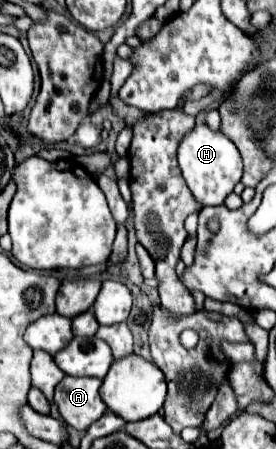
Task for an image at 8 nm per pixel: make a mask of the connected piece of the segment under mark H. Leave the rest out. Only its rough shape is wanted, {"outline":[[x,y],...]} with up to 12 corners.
{"outline":[[197,125],[179,167],[201,207],[221,205],[241,181],[241,155]]}

